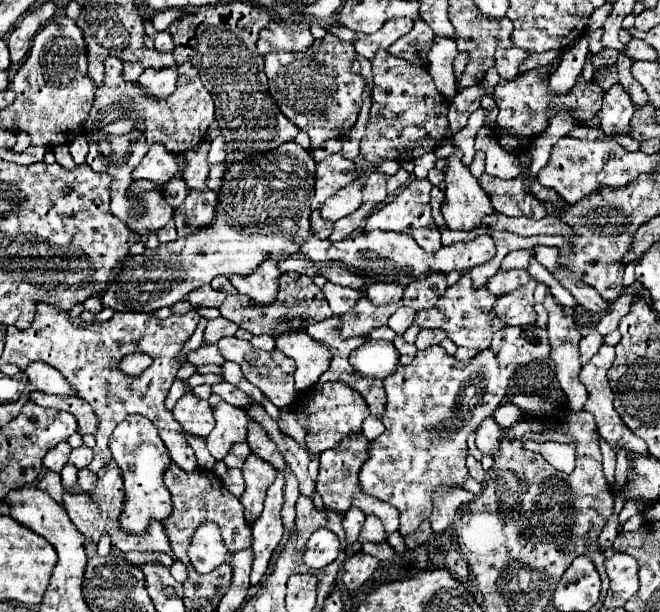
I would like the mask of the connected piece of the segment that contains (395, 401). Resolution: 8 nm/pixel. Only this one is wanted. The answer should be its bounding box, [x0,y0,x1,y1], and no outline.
[360,346,516,536]

